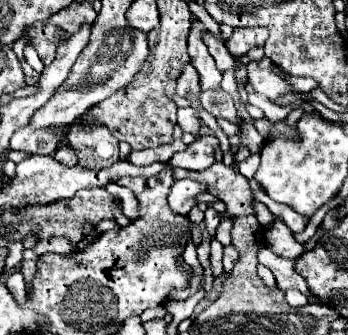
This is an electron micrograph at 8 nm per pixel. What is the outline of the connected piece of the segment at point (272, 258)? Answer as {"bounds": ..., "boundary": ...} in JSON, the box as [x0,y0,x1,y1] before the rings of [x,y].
{"bounds":[259,246,323,304],"boundary":[[[263,246],[263,248],[259,250],[259,262],[273,270],[275,282],[277,282],[277,288],[279,288],[279,290],[291,290],[291,288],[295,288],[295,290],[299,290],[301,294],[305,294],[305,296],[309,298],[309,302],[323,304],[321,300],[317,300],[317,296],[313,296],[313,292],[309,290],[305,278],[295,272],[295,262],[297,262],[297,258],[295,258],[295,260],[281,258],[281,256],[273,254],[267,246]]]}

